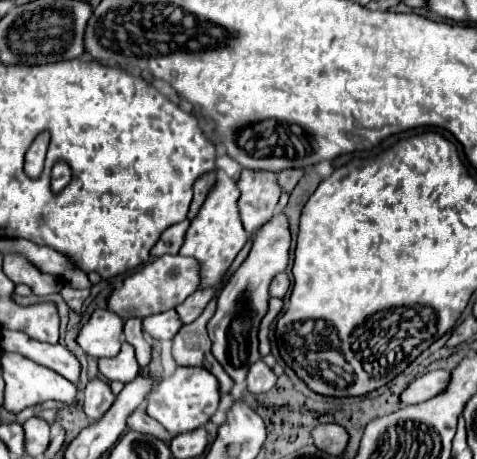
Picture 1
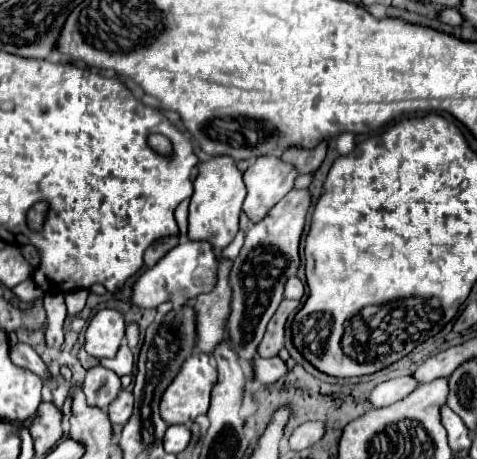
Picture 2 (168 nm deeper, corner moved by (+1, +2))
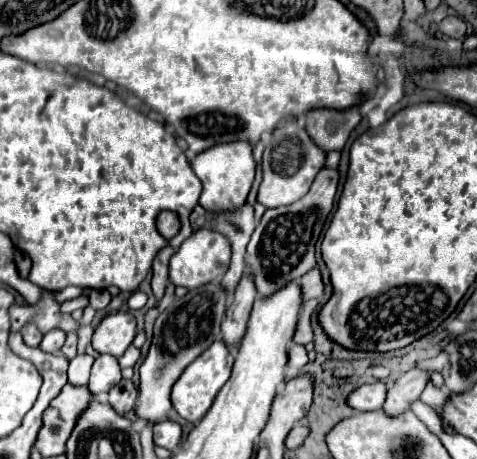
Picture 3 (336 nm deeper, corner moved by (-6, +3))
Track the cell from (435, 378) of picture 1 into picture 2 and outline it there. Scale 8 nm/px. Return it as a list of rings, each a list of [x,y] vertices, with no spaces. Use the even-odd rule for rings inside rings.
[[[403,376],[403,378],[393,378],[387,382],[381,382],[379,386],[375,386],[369,392],[369,402],[373,408],[383,408],[389,406],[401,398],[405,398],[405,394],[409,394],[409,390],[415,390],[417,382],[413,382],[411,376]]]

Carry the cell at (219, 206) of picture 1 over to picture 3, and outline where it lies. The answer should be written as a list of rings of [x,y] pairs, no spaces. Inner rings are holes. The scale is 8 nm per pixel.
[[[236,141],[236,143],[222,143],[222,145],[214,145],[212,149],[206,149],[202,153],[198,153],[192,161],[190,161],[194,173],[198,175],[198,179],[202,181],[202,195],[200,195],[200,205],[206,211],[228,211],[228,209],[236,209],[240,205],[246,203],[246,197],[252,189],[254,183],[254,159],[252,159],[252,145],[244,143],[244,141]]]

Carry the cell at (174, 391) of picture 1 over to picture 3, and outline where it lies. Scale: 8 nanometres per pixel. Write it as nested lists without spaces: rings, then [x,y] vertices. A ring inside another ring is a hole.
[[[214,341],[196,361],[192,361],[192,365],[188,365],[188,369],[184,369],[184,373],[180,375],[180,381],[176,381],[176,385],[172,387],[172,407],[178,411],[178,415],[190,423],[198,423],[212,407],[218,391],[228,381],[232,363],[234,357],[222,341]]]

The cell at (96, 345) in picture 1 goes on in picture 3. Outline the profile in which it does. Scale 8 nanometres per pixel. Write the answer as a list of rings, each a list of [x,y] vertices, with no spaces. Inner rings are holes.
[[[118,311],[118,313],[106,315],[100,321],[92,337],[92,347],[98,353],[120,357],[128,349],[128,345],[134,341],[134,335],[136,335],[134,317],[130,313]]]

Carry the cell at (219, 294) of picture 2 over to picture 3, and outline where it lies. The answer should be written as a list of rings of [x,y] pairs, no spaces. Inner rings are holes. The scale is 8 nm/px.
[[[244,203],[234,213],[210,213],[208,215],[208,211],[196,205],[194,211],[190,213],[190,225],[194,231],[202,227],[210,227],[218,233],[224,233],[228,241],[232,243],[232,263],[224,279],[220,281],[220,287],[232,297],[232,293],[236,293],[236,285],[240,283],[240,277],[244,275],[246,245],[254,233],[254,209],[248,203]]]

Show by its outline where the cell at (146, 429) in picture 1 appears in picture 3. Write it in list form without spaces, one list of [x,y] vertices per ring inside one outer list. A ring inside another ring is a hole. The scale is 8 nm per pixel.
[[[122,379],[122,381],[110,391],[108,401],[110,401],[110,405],[112,405],[112,409],[114,409],[116,413],[126,415],[130,409],[134,409],[134,405],[136,405],[136,395],[138,395],[138,391],[136,391],[136,387],[132,385],[132,381]]]

